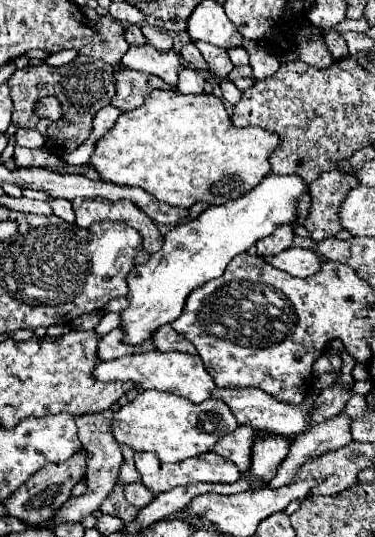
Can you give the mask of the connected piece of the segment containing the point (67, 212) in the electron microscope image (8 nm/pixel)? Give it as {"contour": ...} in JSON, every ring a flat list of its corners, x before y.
{"contour":[[51,199,49,205,53,207,53,213,57,217,61,217,67,223,75,223,75,213,73,213,73,207,71,207,69,201,65,201,65,199]]}

